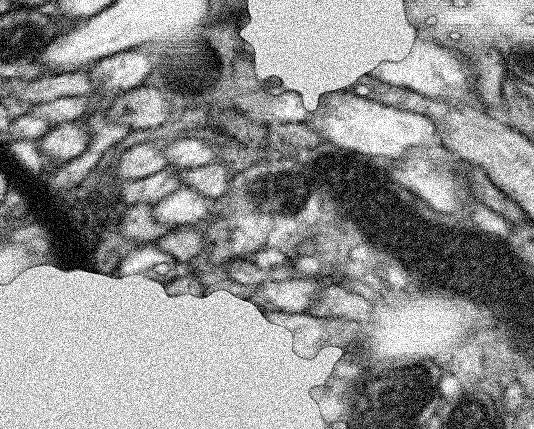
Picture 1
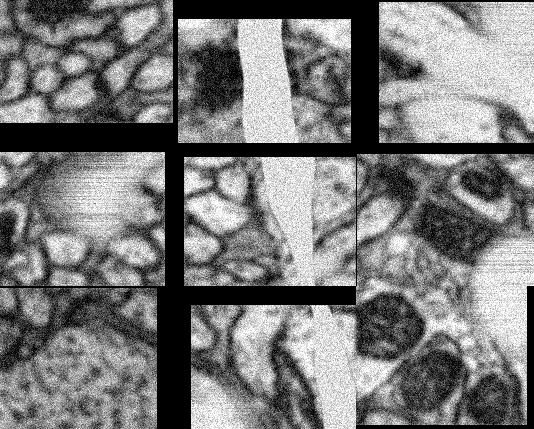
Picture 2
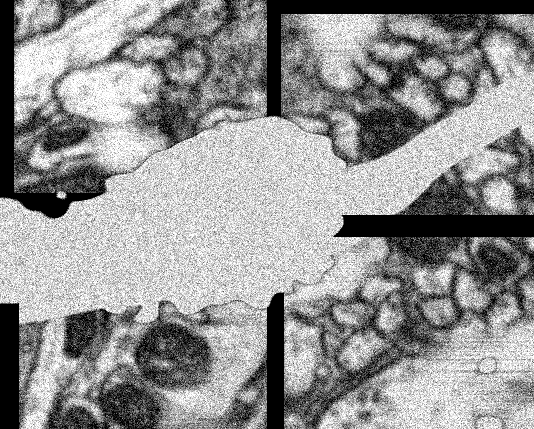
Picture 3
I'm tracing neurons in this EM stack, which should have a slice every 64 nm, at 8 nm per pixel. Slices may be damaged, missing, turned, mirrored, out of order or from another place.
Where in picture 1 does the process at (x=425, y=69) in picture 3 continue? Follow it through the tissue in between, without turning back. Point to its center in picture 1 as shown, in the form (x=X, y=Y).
(x=62, y=111)

